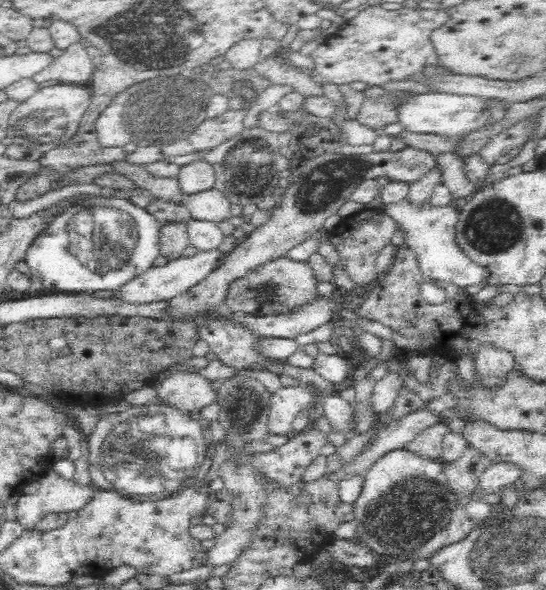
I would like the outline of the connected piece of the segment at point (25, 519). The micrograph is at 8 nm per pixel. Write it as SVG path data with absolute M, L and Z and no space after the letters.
M46 471L48 475L39 481L40 487L38 491L31 494L19 494L19 500L17 501L16 508L16 521L18 524L27 531L33 531L36 528L38 522L42 518L47 517L52 513L70 513L71 511L78 512L86 505L92 496L95 495L94 489L92 489L92 483L88 487L80 487L80 485L74 485L72 480L60 479L54 471Z

